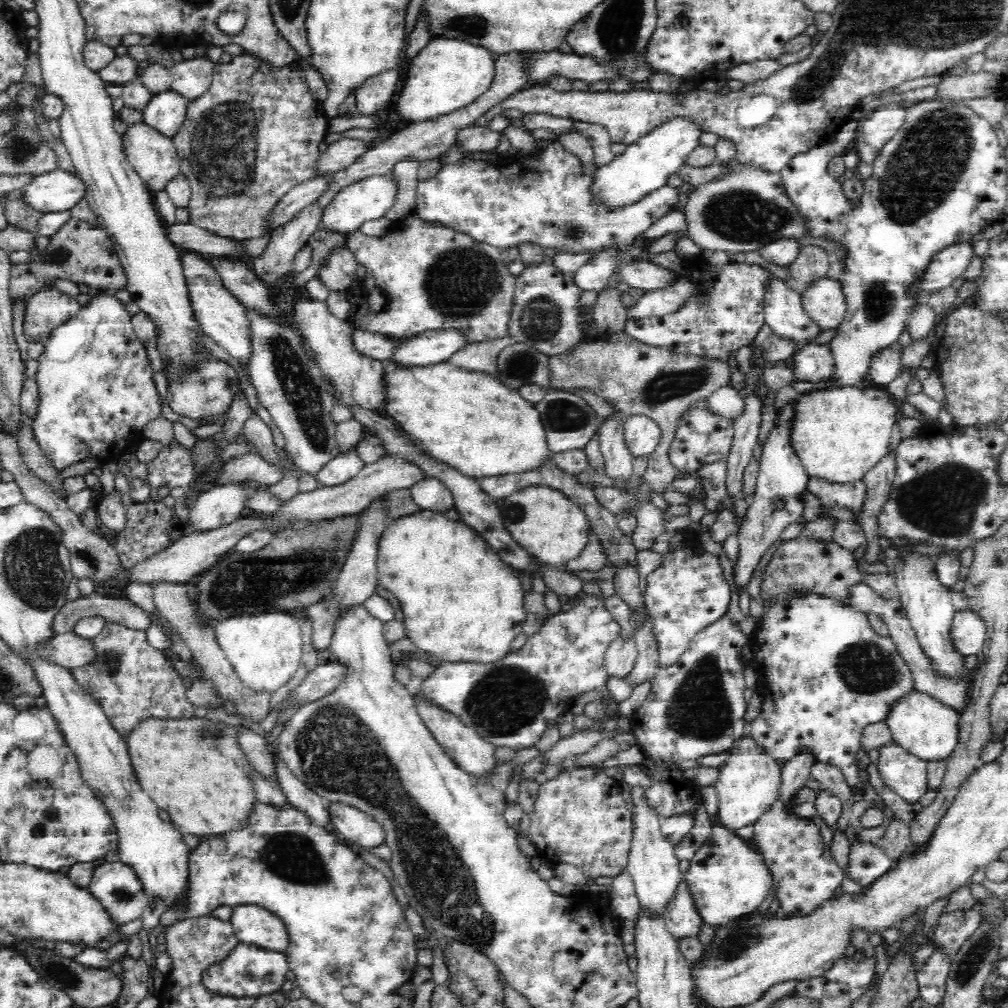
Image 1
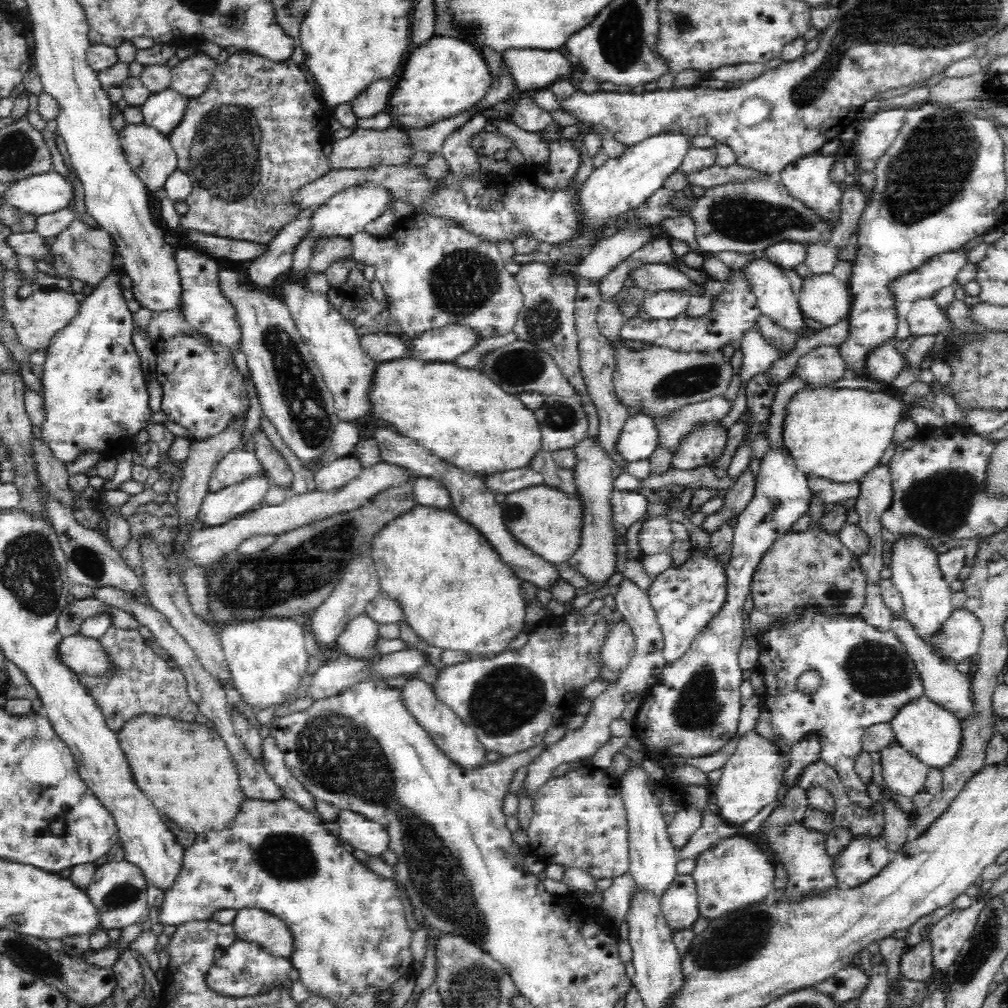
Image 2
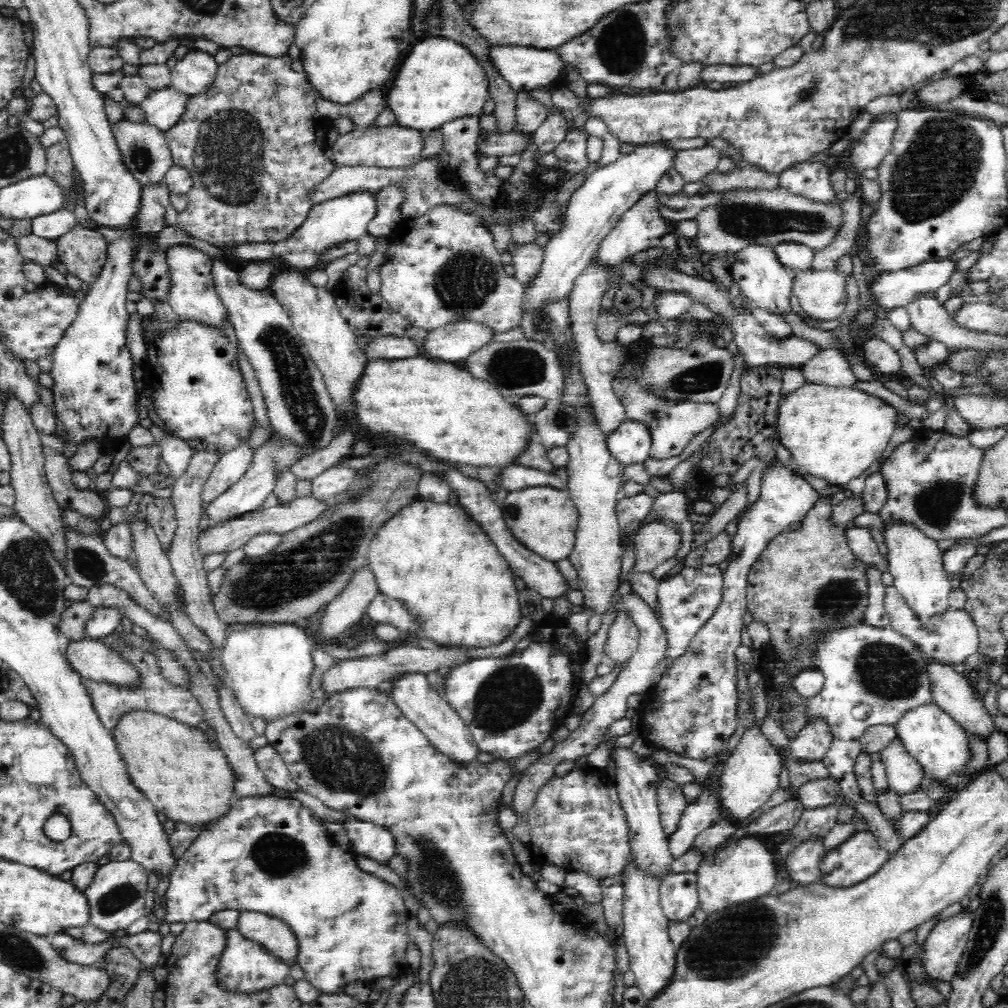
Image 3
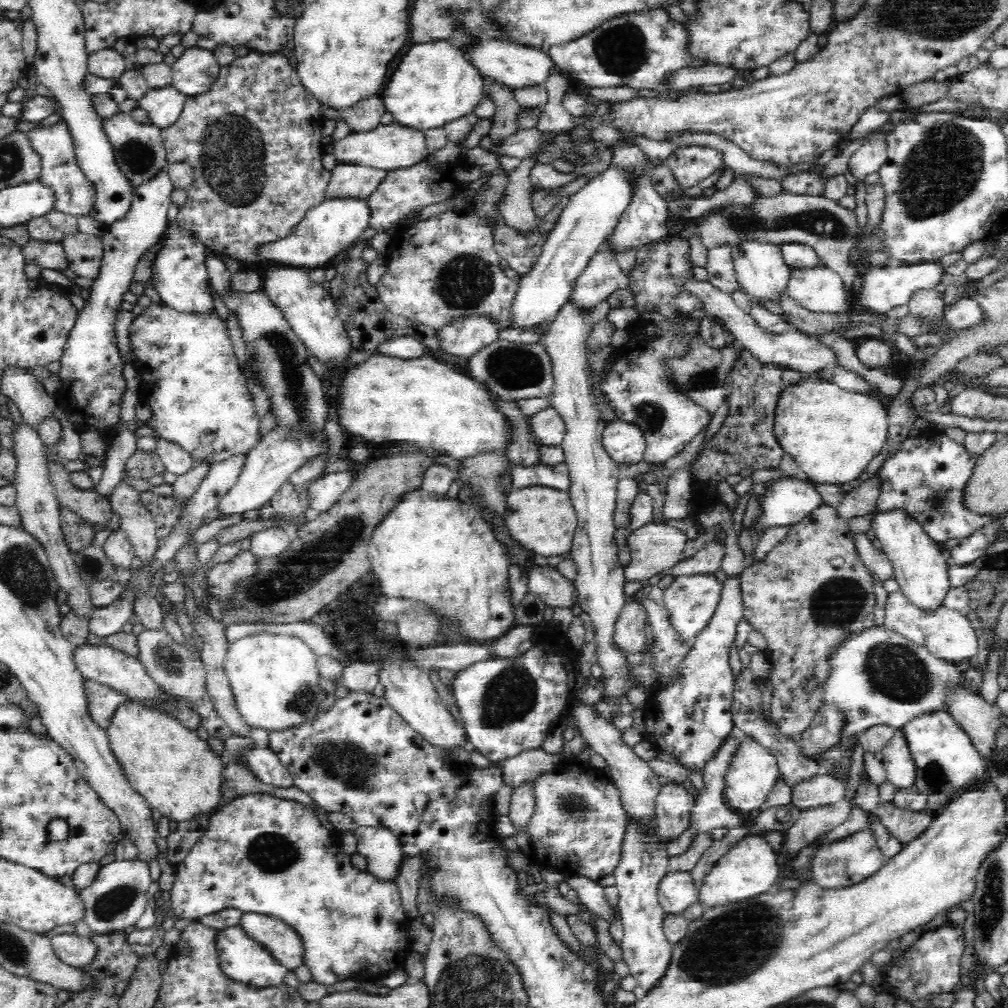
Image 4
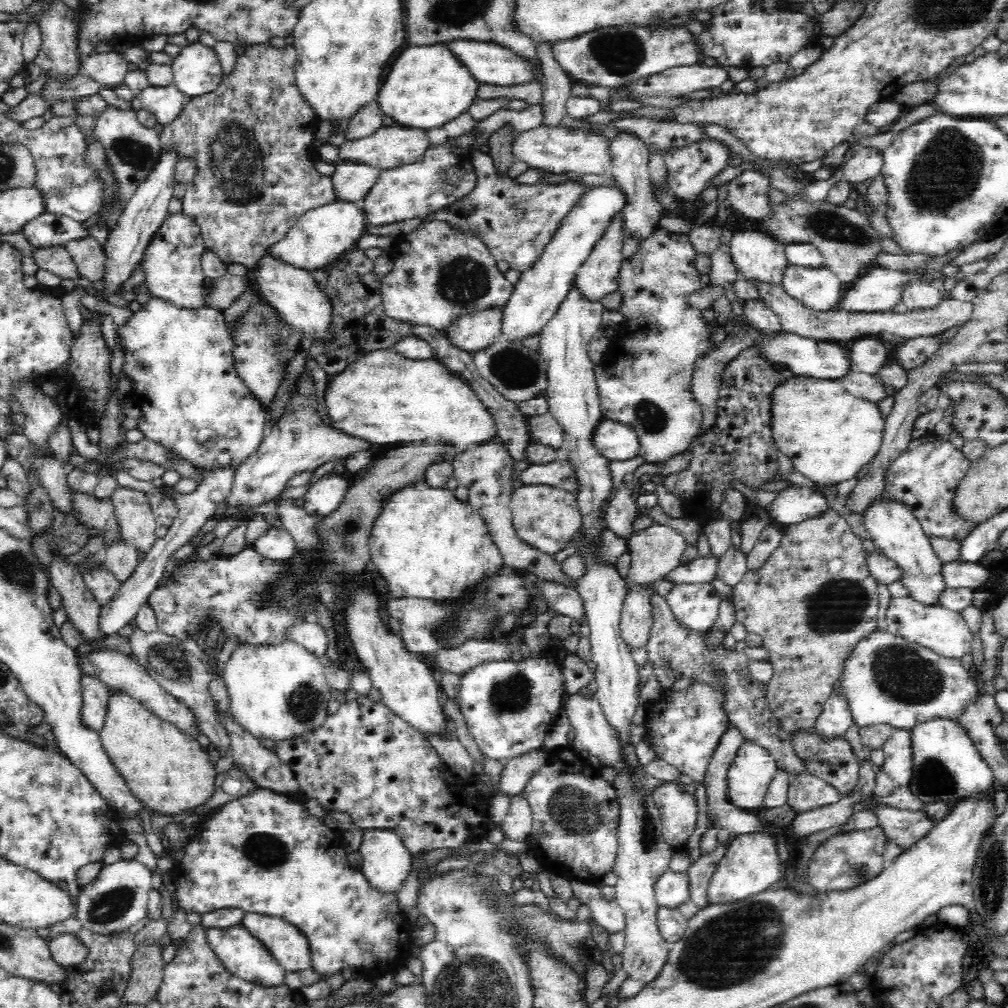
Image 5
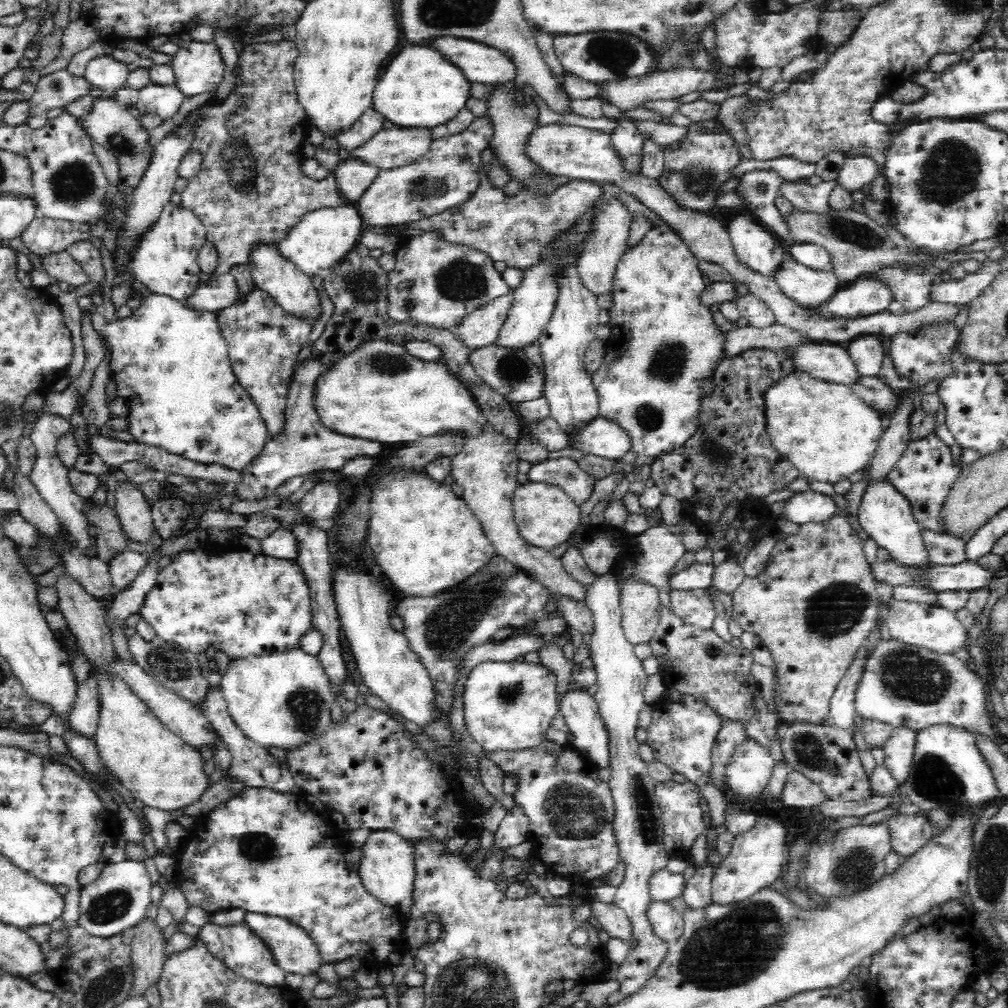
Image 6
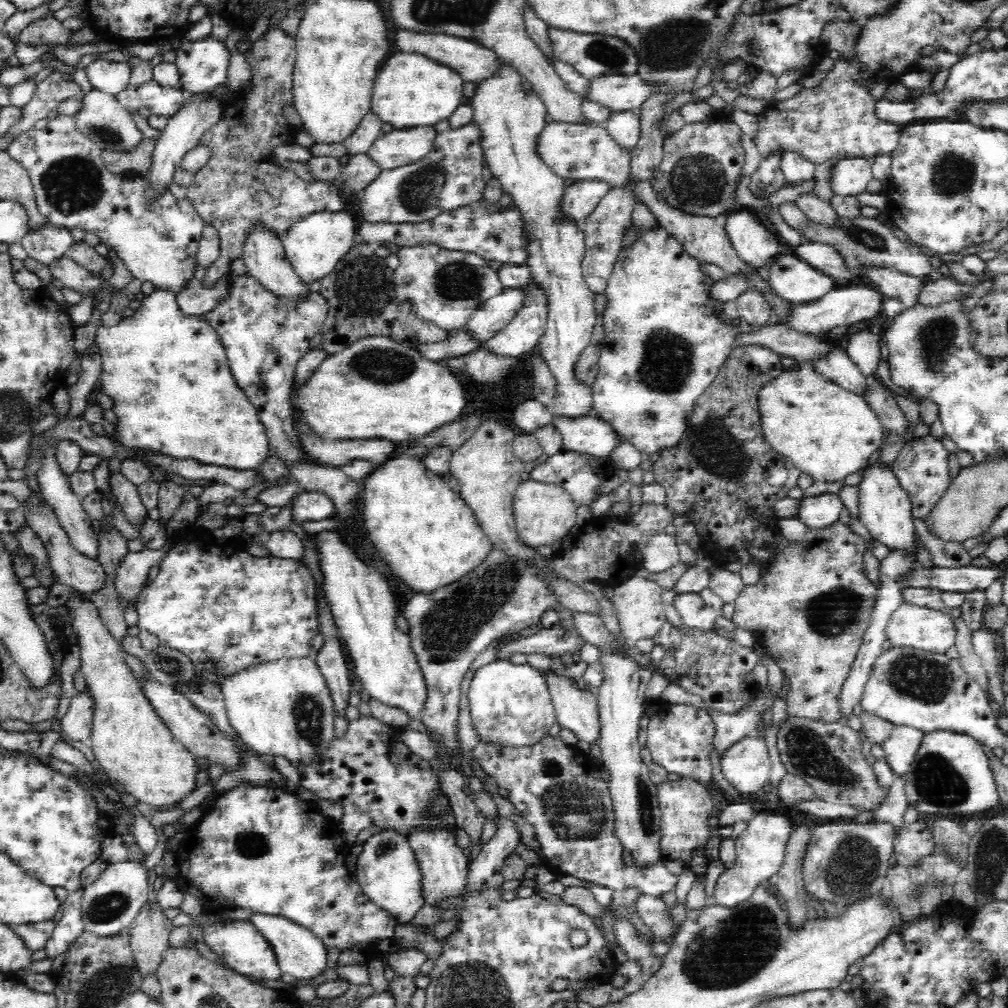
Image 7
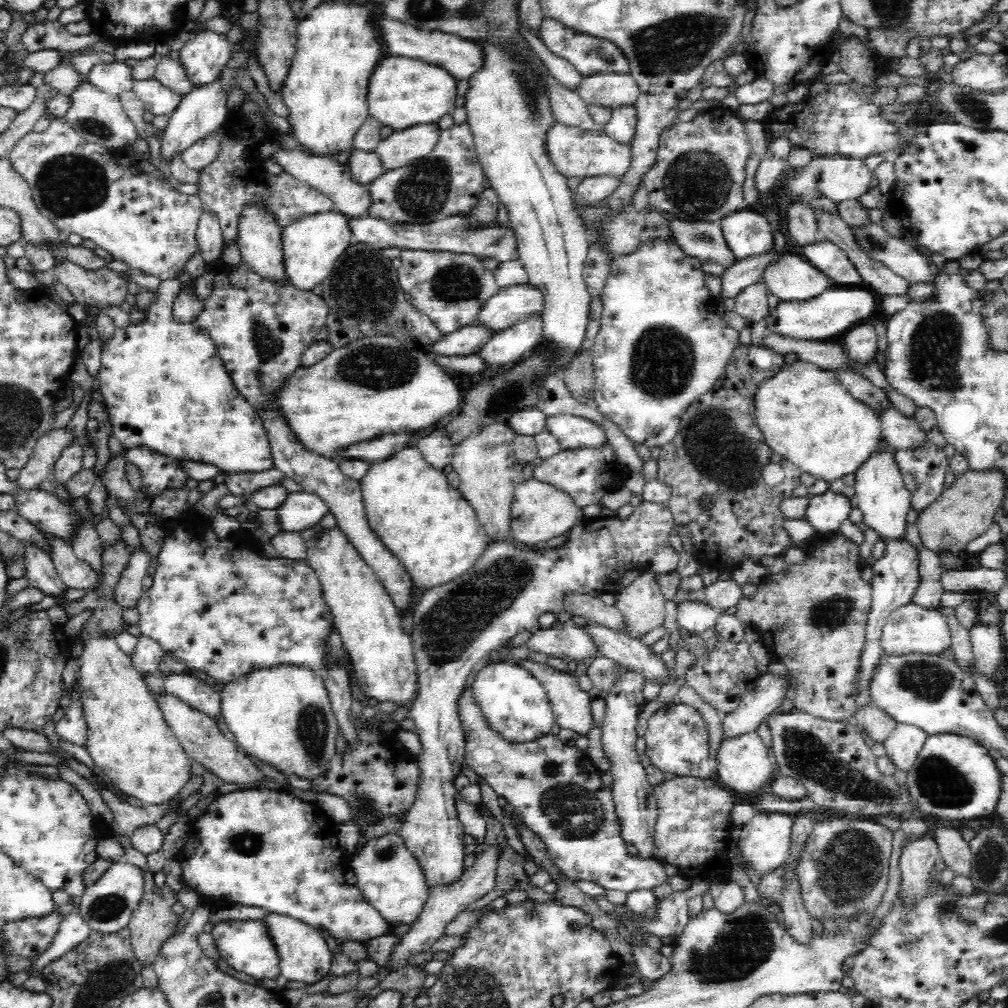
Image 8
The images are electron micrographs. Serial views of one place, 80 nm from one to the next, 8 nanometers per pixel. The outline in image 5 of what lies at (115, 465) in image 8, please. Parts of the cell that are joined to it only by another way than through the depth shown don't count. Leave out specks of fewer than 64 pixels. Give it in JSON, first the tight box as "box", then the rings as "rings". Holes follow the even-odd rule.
{"box":[110,486,157,554],"rings":[[[119,486],[110,497],[119,524],[120,538],[135,547],[139,554],[146,554],[154,546],[157,536],[155,516],[145,493]]]}

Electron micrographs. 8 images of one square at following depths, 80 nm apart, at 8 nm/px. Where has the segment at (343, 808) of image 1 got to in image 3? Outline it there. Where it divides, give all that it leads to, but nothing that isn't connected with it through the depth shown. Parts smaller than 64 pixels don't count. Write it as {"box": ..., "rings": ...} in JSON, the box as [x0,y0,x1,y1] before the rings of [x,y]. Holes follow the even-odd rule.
{"box":[344,815,395,866],"rings":[[[348,815],[344,830],[352,851],[387,866],[388,859],[395,853],[393,836],[386,827]]]}

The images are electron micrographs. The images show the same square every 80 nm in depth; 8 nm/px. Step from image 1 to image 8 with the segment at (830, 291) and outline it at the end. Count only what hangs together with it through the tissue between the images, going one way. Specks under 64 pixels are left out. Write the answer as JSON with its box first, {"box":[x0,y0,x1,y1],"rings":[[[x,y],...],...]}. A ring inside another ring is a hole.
{"box":[762,253,835,302],"rings":[[[788,253],[768,264],[762,275],[771,294],[784,302],[812,300],[835,286],[802,256]]]}

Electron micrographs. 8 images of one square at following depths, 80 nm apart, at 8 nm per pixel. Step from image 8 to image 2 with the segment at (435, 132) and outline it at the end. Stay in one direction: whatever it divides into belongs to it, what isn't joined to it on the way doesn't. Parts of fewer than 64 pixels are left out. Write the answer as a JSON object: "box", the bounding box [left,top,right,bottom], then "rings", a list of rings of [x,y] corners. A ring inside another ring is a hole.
{"box":[327,126,412,171],"rings":[[[392,126],[384,130],[362,129],[357,127],[354,134],[348,138],[338,139],[331,142],[332,154],[328,156],[327,162],[330,169],[334,171],[343,169],[365,169],[372,164],[381,164],[382,166],[400,167],[410,163],[412,151],[406,145],[406,137],[401,129]]]}

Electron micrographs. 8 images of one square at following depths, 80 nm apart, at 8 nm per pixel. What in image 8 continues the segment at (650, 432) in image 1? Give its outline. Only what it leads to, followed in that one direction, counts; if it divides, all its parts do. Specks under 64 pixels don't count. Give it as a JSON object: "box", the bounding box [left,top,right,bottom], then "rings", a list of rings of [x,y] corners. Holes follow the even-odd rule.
{"box":[546,414,609,450],"rings":[[[572,414],[550,416],[547,419],[546,429],[558,438],[564,450],[599,450],[609,444],[604,428],[582,416],[572,416]]]}

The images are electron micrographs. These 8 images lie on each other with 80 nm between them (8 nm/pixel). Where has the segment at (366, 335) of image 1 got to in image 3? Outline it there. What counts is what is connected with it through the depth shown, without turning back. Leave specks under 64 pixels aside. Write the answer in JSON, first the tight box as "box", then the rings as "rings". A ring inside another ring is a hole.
{"box":[366,336,420,360],"rings":[[[378,336],[366,343],[369,360],[400,360],[420,354],[420,347],[413,339],[397,336]]]}

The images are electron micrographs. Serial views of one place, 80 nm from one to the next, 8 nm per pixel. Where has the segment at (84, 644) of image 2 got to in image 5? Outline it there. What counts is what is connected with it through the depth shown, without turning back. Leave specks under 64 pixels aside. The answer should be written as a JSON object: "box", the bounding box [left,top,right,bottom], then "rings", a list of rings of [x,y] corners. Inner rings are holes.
{"box":[78,650,198,738],"rings":[[[94,650],[93,652],[88,652],[88,654],[80,654],[78,665],[80,665],[79,667],[84,677],[91,677],[102,682],[112,693],[124,693],[124,695],[140,701],[158,717],[168,719],[176,727],[194,738],[198,736],[195,718],[191,710],[188,710],[188,707],[182,701],[166,693],[164,688],[154,681],[147,673],[147,670],[140,666],[132,656],[124,655],[114,650]]]}

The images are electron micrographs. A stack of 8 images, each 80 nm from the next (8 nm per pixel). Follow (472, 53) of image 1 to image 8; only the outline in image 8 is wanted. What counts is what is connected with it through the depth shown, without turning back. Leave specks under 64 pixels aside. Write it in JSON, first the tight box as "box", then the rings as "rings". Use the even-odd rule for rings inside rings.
{"box":[368,56,458,131],"rings":[[[388,56],[376,66],[370,78],[368,112],[394,131],[437,123],[456,108],[458,83],[448,70],[429,62],[406,56]]]}

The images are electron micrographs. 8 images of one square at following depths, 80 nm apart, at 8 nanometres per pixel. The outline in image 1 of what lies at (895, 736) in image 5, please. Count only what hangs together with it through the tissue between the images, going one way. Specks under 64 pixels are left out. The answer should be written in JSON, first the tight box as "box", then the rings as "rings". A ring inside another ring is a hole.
{"box":[878,742,928,804],"rings":[[[892,742],[879,750],[878,771],[884,784],[908,804],[916,804],[928,788],[927,761]]]}

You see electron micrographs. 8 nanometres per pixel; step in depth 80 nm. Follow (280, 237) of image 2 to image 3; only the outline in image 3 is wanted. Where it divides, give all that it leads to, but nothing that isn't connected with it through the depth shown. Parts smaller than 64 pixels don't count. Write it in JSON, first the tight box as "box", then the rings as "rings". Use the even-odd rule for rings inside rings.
{"box":[239,257,287,291],"rings":[[[270,257],[266,260],[250,262],[239,271],[239,280],[242,286],[260,291],[270,286],[272,278],[280,274],[282,268],[287,269],[284,257]]]}

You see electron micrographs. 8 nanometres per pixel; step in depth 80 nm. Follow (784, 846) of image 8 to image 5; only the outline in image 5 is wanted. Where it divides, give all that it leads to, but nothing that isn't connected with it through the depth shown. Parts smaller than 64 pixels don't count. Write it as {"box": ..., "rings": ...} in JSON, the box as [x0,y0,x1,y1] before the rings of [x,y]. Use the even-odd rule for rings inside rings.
{"box":[706,831,781,905],"rings":[[[763,831],[739,834],[710,877],[707,886],[708,894],[706,894],[708,905],[734,903],[764,893],[781,877],[780,865],[774,833]]]}

